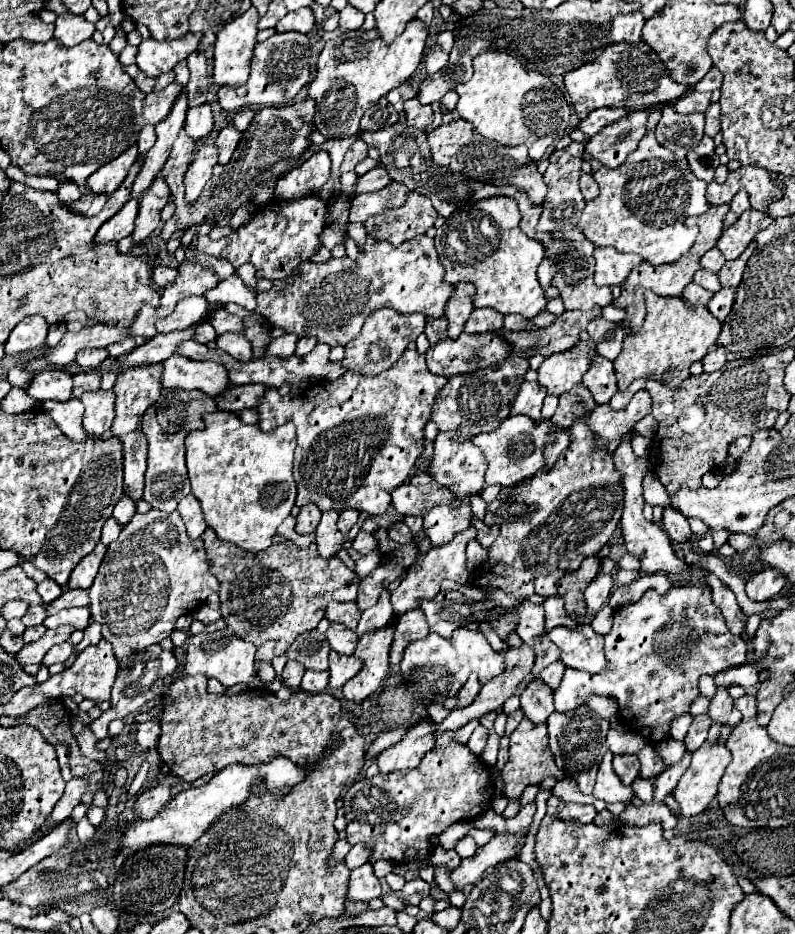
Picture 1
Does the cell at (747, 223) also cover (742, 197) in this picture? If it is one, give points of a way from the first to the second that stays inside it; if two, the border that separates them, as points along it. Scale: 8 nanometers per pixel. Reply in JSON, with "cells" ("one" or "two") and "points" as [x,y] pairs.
{"cells":"two","points":[[723,229],[728,229],[746,210],[751,209]]}

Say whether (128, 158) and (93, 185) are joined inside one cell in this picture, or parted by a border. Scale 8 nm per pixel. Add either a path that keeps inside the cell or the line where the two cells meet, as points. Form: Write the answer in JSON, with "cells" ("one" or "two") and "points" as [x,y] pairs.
{"cells":"one","points":[[118,164]]}

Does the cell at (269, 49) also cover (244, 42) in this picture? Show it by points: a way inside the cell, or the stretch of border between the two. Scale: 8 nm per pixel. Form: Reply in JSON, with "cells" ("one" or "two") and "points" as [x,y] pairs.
{"cells":"two","points":[[220,86],[241,86],[242,84],[245,84],[248,81],[251,59],[257,42]]}

